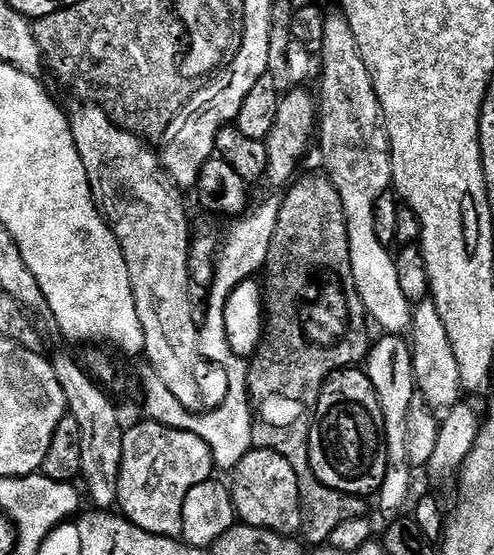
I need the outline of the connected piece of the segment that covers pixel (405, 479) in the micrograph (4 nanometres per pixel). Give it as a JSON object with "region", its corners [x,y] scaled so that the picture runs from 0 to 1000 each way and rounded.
{"region":[[[775,604],[749,627],[739,647],[739,670],[767,712],[777,748],[779,807],[785,813],[783,856],[765,883],[763,899],[783,924],[808,919],[832,881],[832,836],[824,816],[824,744],[844,715],[842,679],[836,665],[834,627],[822,609],[808,604]]]}

